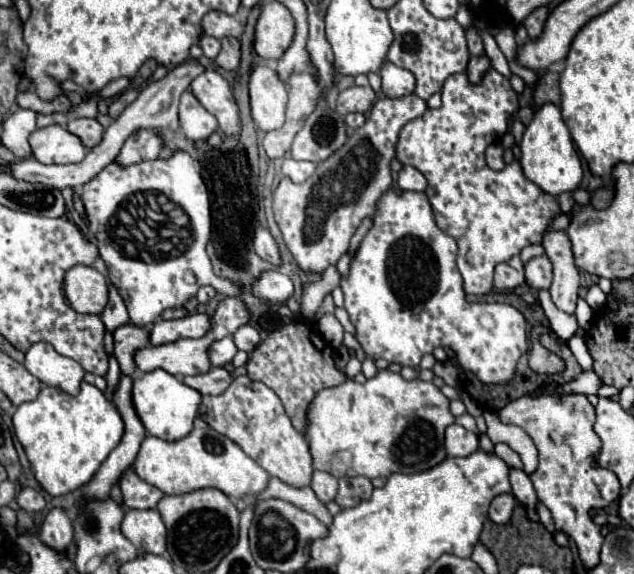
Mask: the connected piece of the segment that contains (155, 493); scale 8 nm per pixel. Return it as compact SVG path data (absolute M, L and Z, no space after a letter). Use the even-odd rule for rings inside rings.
M127 470L125 476L121 478L121 492L125 506L137 510L151 510L165 496L159 488L141 480L133 470Z

